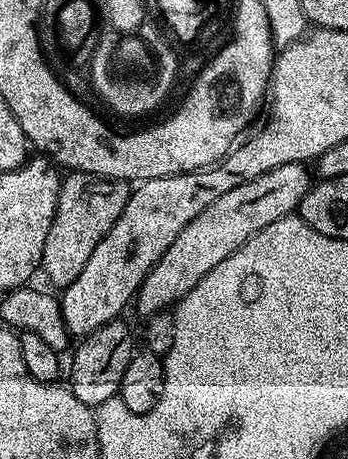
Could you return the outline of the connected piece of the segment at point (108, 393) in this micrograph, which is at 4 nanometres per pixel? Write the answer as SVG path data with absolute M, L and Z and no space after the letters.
M119 318L100 326L92 334L81 337L73 349L74 357L68 360L68 387L80 402L95 409L100 402L108 402L108 398L118 395L120 382L124 378L124 370L128 370L128 362L132 362L136 351L136 332Z

